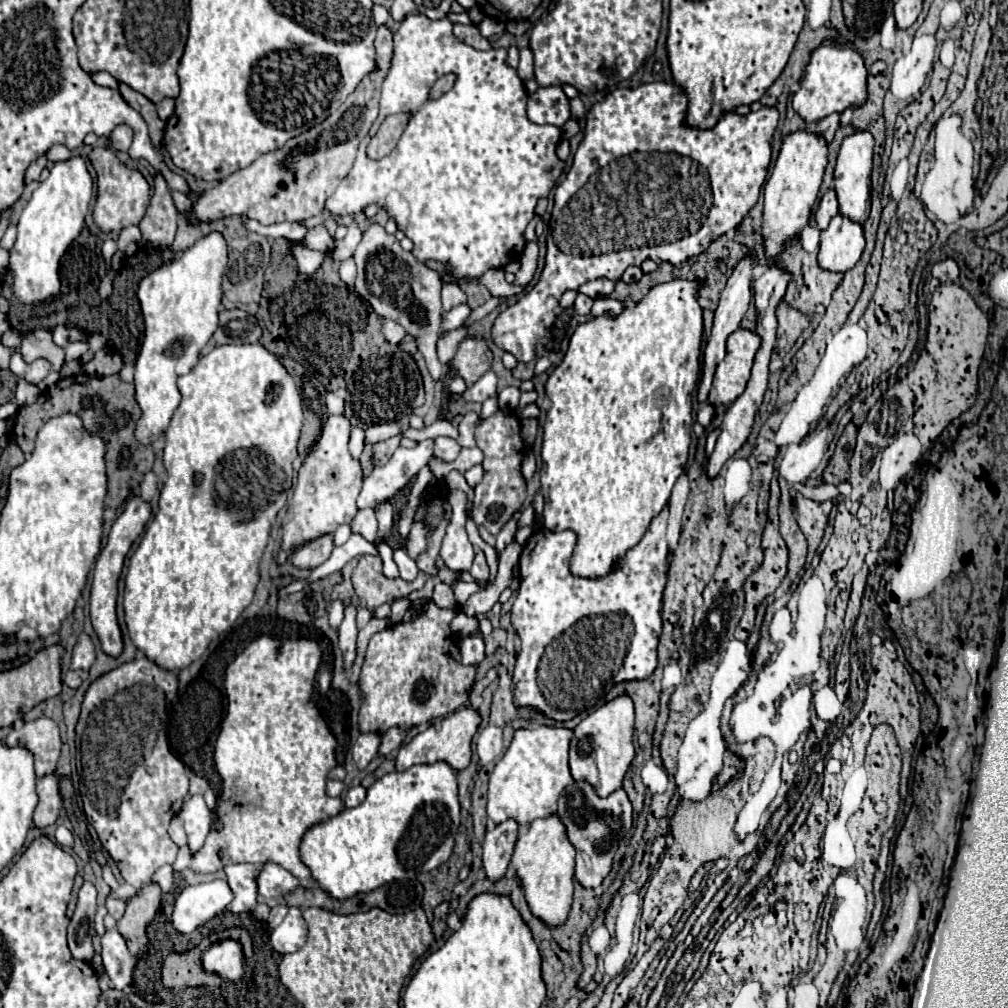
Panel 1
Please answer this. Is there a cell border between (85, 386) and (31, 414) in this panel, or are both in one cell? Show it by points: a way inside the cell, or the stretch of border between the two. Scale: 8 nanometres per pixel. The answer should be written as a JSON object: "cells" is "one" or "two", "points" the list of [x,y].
{"cells":"one","points":[[58,408]]}

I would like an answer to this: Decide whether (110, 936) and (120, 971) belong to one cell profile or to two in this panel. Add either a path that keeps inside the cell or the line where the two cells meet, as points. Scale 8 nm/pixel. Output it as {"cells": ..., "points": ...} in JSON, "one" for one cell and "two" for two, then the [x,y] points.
{"cells":"one","points":[[125,968]]}

